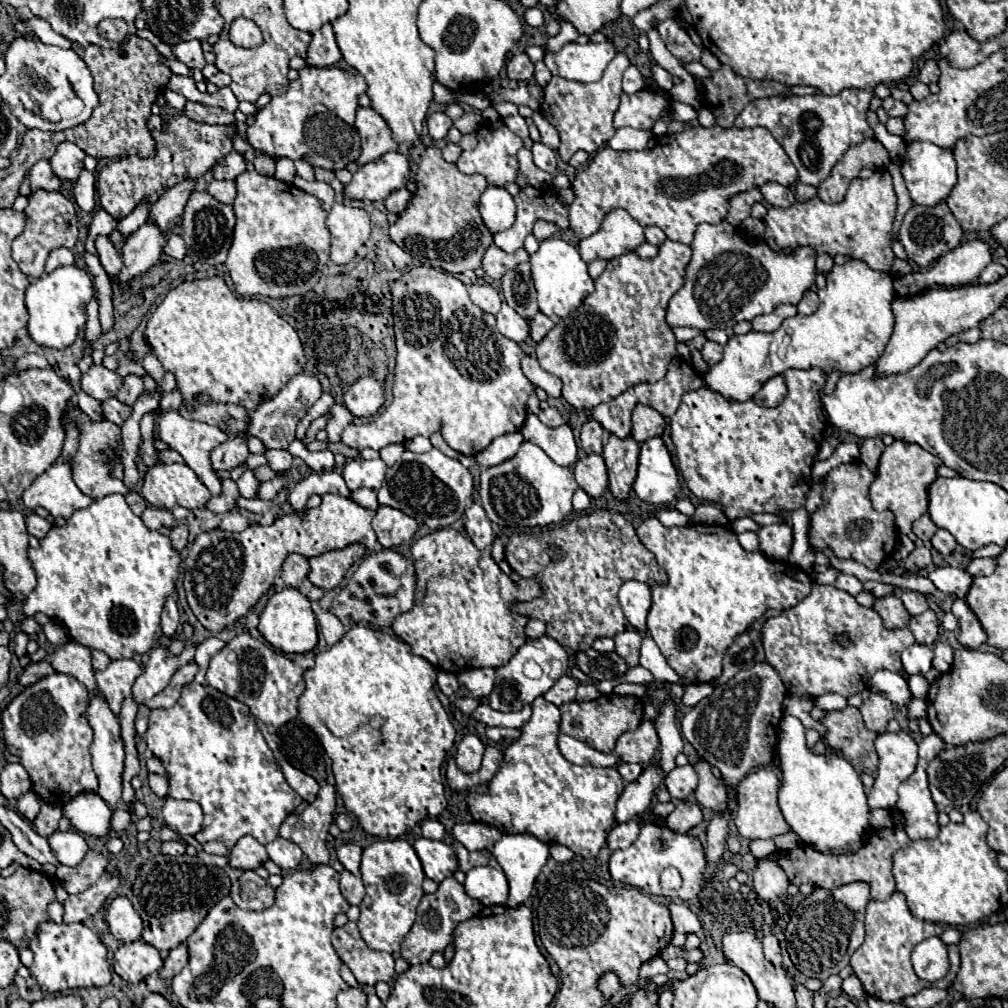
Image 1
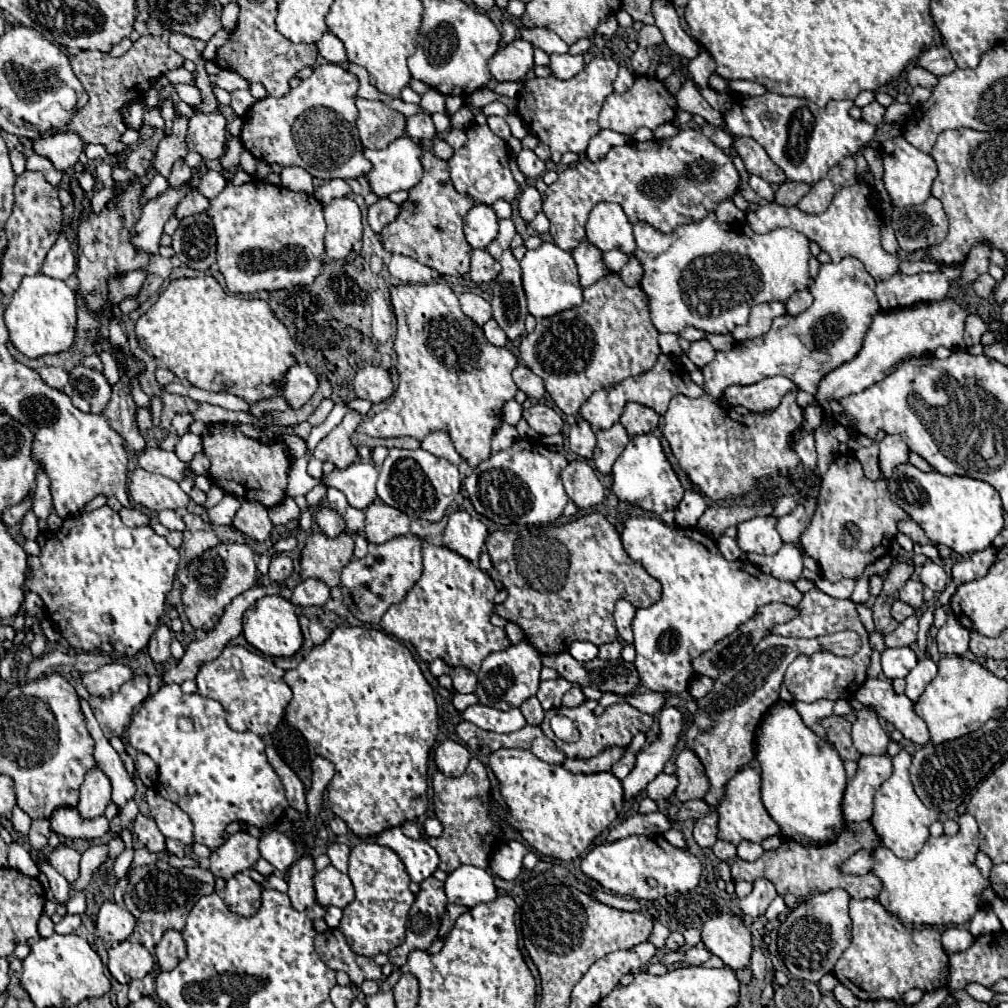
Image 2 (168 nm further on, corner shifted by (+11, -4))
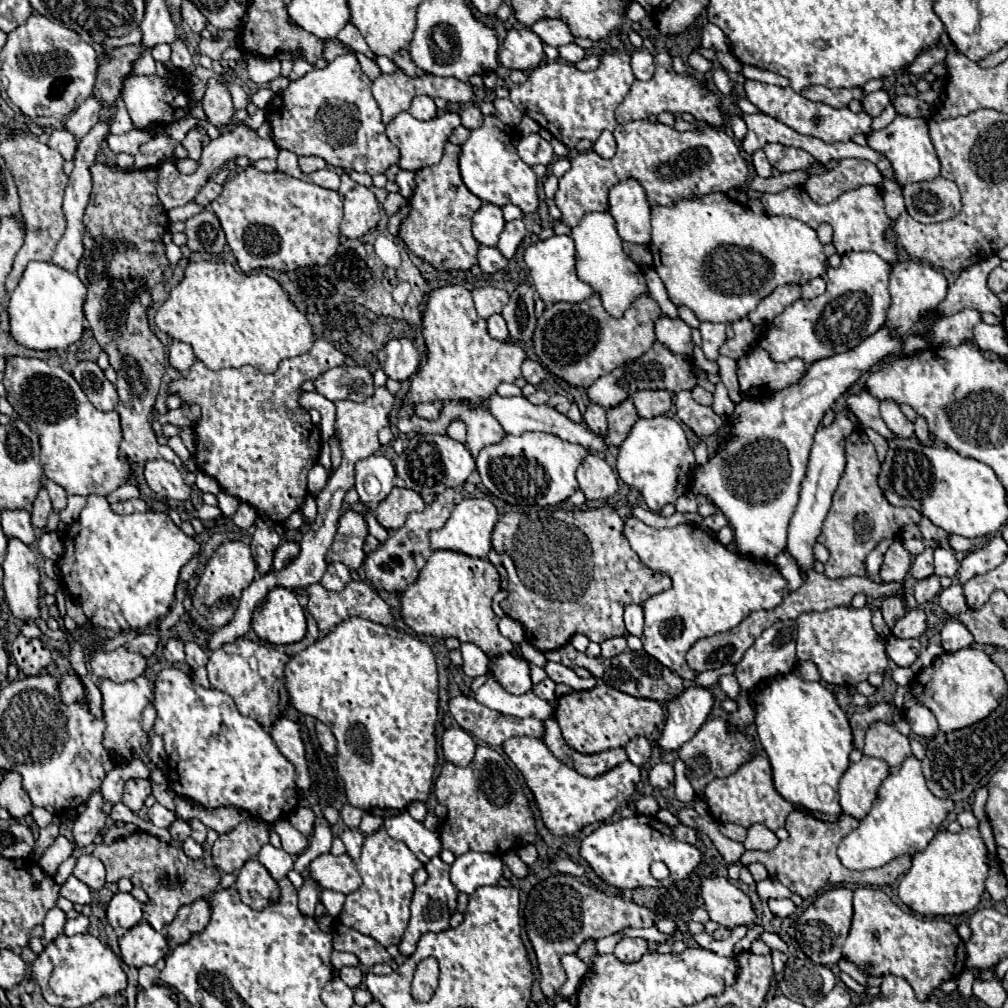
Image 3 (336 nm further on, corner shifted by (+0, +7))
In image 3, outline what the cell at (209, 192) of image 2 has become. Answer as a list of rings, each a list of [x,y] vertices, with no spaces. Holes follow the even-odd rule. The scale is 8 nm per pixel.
[[[208,180],[208,182],[204,184],[204,188],[198,192],[196,202],[200,202],[202,206],[208,206],[220,192],[222,192],[222,184],[218,184],[218,182],[214,182],[214,180]]]

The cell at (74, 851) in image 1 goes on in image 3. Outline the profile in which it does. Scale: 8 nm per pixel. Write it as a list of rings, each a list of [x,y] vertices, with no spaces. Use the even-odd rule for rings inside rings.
[[[82,854],[76,860],[74,876],[88,884],[90,888],[100,890],[104,886],[104,864],[94,854]]]

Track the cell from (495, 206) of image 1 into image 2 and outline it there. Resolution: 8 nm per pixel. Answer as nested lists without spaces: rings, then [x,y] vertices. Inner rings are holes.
[[[477,203],[463,221],[463,233],[473,249],[485,249],[497,237],[495,211],[483,203]]]

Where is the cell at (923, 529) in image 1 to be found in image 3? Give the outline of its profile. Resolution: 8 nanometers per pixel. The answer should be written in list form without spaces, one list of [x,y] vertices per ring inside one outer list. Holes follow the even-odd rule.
[[[922,516],[918,528],[920,528],[922,536],[924,536],[928,542],[938,542],[938,544],[942,544],[942,542],[948,538],[948,532],[944,532],[944,530],[938,528],[938,526],[934,526],[926,516]]]

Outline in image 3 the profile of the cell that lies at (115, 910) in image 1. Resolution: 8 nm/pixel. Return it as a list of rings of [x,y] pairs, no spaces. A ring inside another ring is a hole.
[[[118,892],[110,900],[106,914],[112,928],[132,928],[142,920],[142,904],[132,894]]]

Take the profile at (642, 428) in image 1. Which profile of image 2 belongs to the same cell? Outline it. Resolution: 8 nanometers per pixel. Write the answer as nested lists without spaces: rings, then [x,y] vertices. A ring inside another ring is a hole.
[[[627,403],[621,415],[621,423],[631,437],[643,435],[643,433],[651,433],[657,427],[659,415],[651,407],[645,407],[641,403]]]

